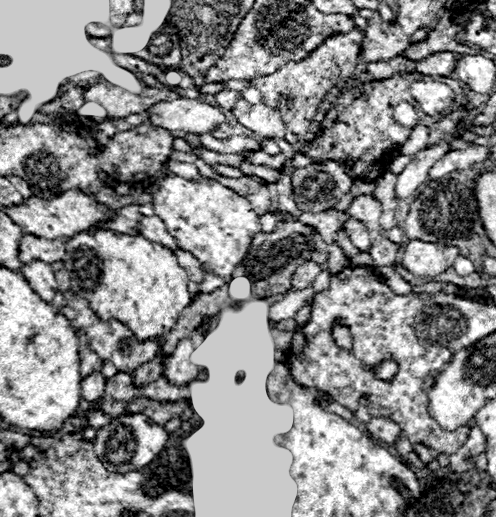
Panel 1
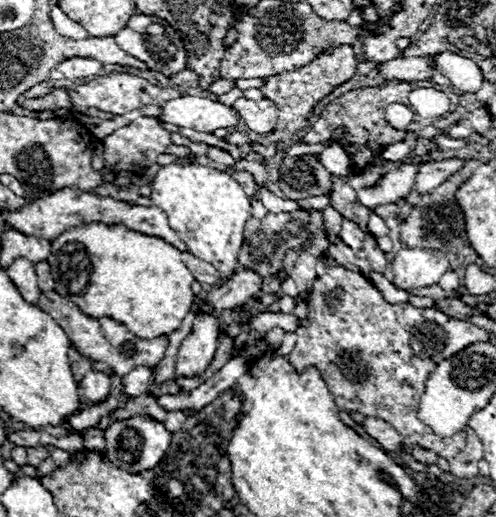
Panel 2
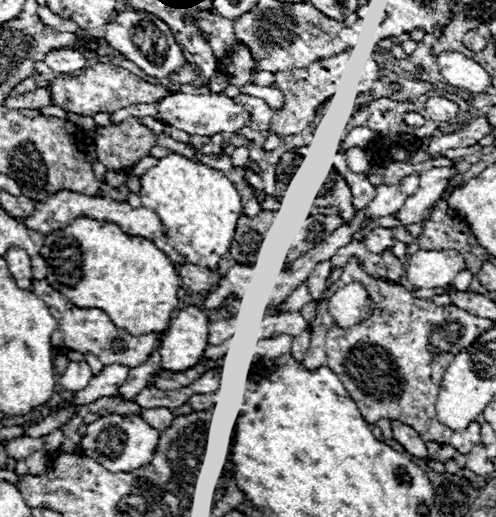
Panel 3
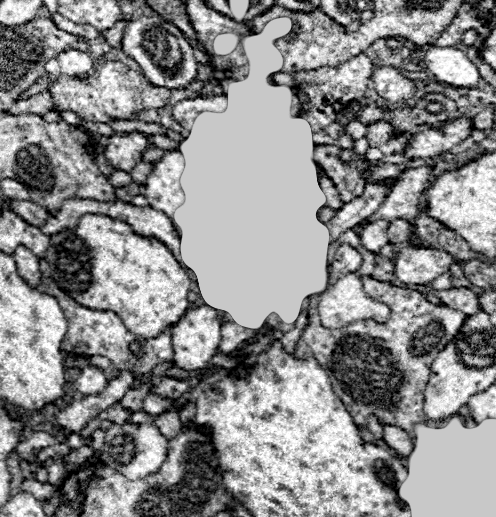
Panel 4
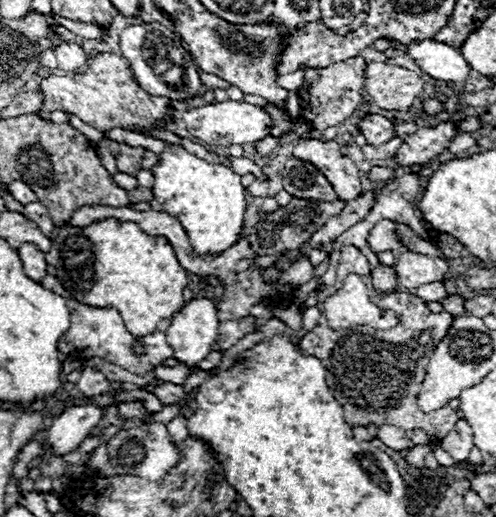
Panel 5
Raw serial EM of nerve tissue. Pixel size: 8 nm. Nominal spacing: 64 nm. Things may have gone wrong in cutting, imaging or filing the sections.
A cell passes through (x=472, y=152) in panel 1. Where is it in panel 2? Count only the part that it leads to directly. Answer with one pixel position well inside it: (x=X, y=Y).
(x=431, y=174)

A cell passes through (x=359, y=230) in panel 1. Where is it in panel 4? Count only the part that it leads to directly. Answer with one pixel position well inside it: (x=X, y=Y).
(x=375, y=237)

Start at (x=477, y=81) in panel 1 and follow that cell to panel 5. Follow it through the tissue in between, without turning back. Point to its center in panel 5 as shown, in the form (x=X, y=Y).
(x=440, y=61)

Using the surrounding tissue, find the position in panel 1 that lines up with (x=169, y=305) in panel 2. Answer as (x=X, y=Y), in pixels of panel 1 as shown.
(x=166, y=305)

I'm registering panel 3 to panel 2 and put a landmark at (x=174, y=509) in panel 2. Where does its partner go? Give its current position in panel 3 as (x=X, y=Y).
(x=162, y=502)

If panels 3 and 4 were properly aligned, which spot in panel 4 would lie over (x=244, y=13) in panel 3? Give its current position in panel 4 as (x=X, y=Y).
(x=252, y=16)

